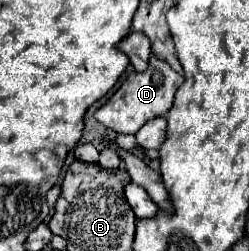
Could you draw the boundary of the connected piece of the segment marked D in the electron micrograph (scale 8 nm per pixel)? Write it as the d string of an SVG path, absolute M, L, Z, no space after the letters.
M151 55L147 69L143 73L133 71L131 75L127 75L123 85L115 91L115 95L93 115L97 121L101 121L107 129L115 133L137 133L141 125L145 125L145 121L165 115L169 111L175 91L181 87L181 83L183 83L183 77L177 71L173 71L167 61L161 61L159 57Z

